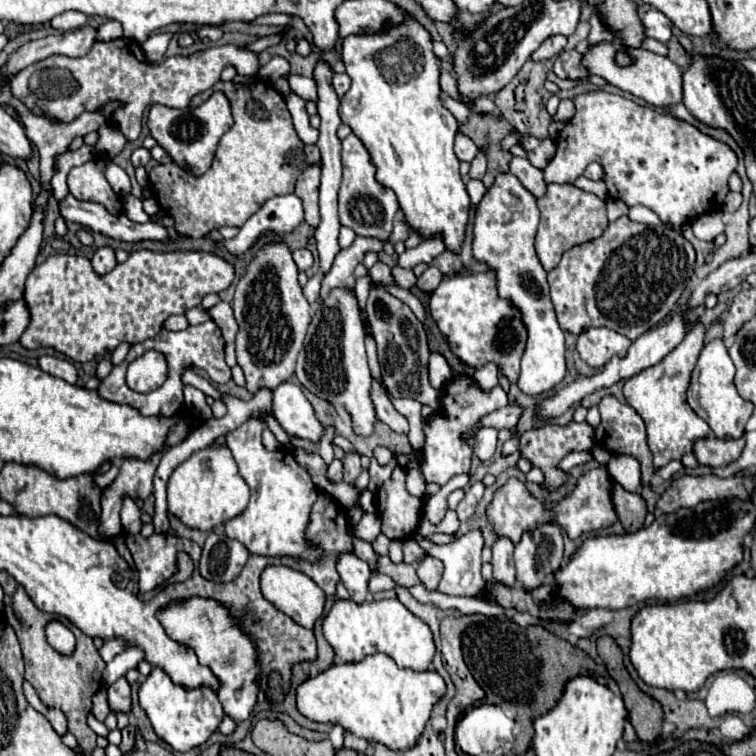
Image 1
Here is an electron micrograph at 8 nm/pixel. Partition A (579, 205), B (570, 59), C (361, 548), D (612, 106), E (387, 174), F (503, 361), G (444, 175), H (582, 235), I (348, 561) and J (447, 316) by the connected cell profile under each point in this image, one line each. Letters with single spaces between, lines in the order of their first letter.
A H
B
C
D
E G
F J
I

